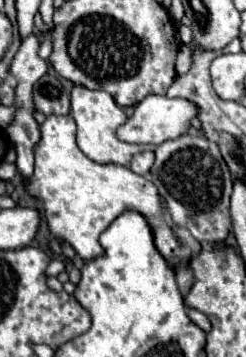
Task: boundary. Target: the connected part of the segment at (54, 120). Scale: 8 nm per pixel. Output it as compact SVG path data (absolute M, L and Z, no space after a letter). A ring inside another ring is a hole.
M50 115L40 129L42 139L34 149L36 167L26 187L36 199L44 203L44 217L50 225L50 231L58 235L58 239L68 241L84 261L96 259L104 255L98 239L108 229L108 225L124 211L136 211L144 215L148 225L152 227L154 245L166 259L168 267L176 271L178 267L190 265L192 251L178 241L170 225L164 221L162 197L152 181L130 171L128 167L114 163L100 165L88 159L76 145L76 121L72 119L72 115Z

